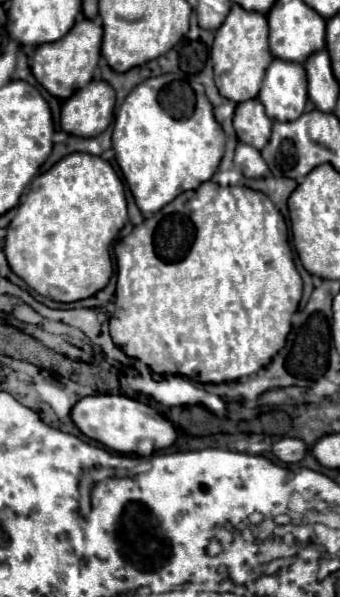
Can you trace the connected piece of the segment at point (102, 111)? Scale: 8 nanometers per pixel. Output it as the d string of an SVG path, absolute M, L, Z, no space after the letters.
M93 79L63 103L61 129L79 137L97 137L111 123L113 109L115 89L103 79Z

